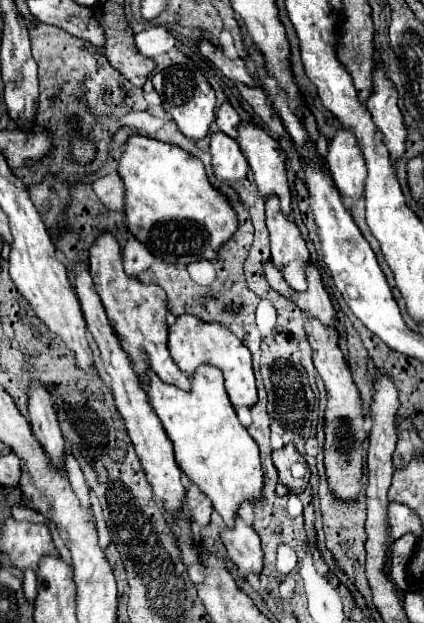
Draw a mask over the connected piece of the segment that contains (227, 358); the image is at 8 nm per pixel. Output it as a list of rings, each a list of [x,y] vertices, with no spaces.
[[[180,316],[176,318],[174,326],[170,326],[170,340],[168,340],[170,354],[178,368],[192,376],[198,366],[210,364],[222,370],[224,380],[226,380],[226,390],[230,396],[230,402],[238,408],[252,408],[256,404],[256,384],[254,384],[254,370],[252,370],[252,356],[250,350],[236,338],[228,328],[216,322],[202,322],[196,320],[194,316]]]

